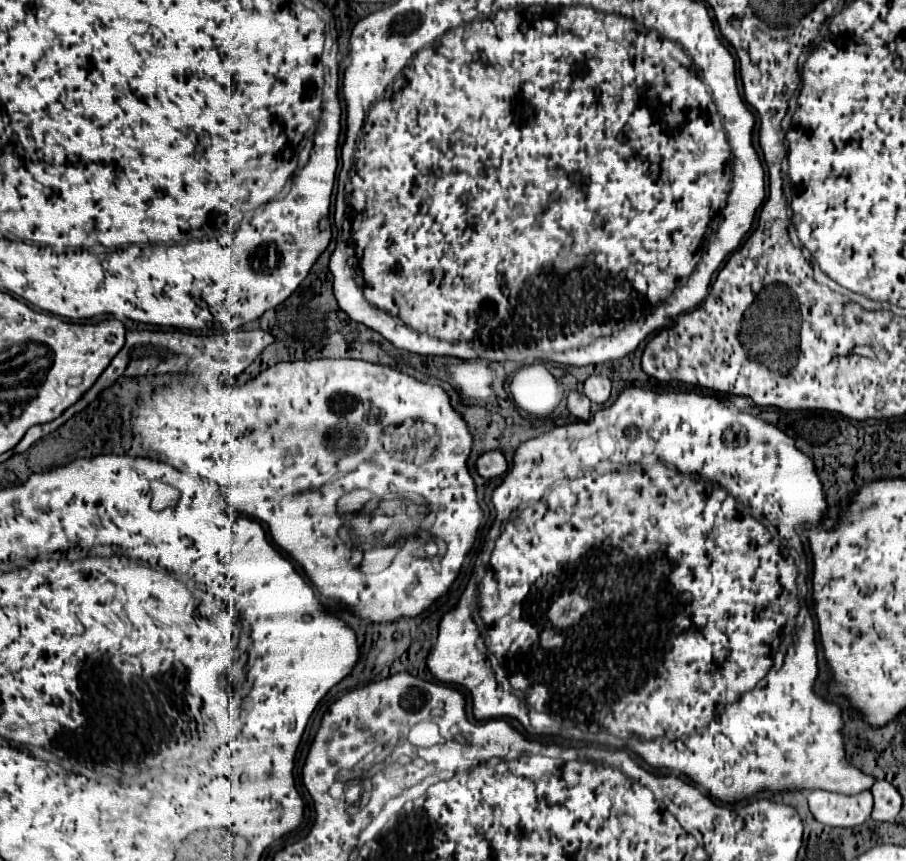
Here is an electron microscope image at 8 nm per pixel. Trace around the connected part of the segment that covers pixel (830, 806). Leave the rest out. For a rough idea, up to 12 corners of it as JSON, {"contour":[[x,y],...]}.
{"contour":[[812,791],[812,815],[830,827],[862,825],[872,793]]}

